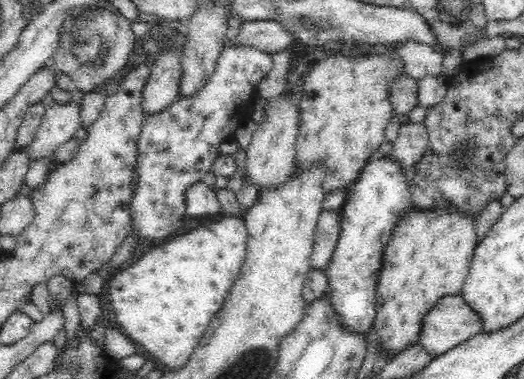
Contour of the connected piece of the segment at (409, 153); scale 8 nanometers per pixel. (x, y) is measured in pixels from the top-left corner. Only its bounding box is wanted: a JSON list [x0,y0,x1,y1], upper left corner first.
[390,123,428,169]

